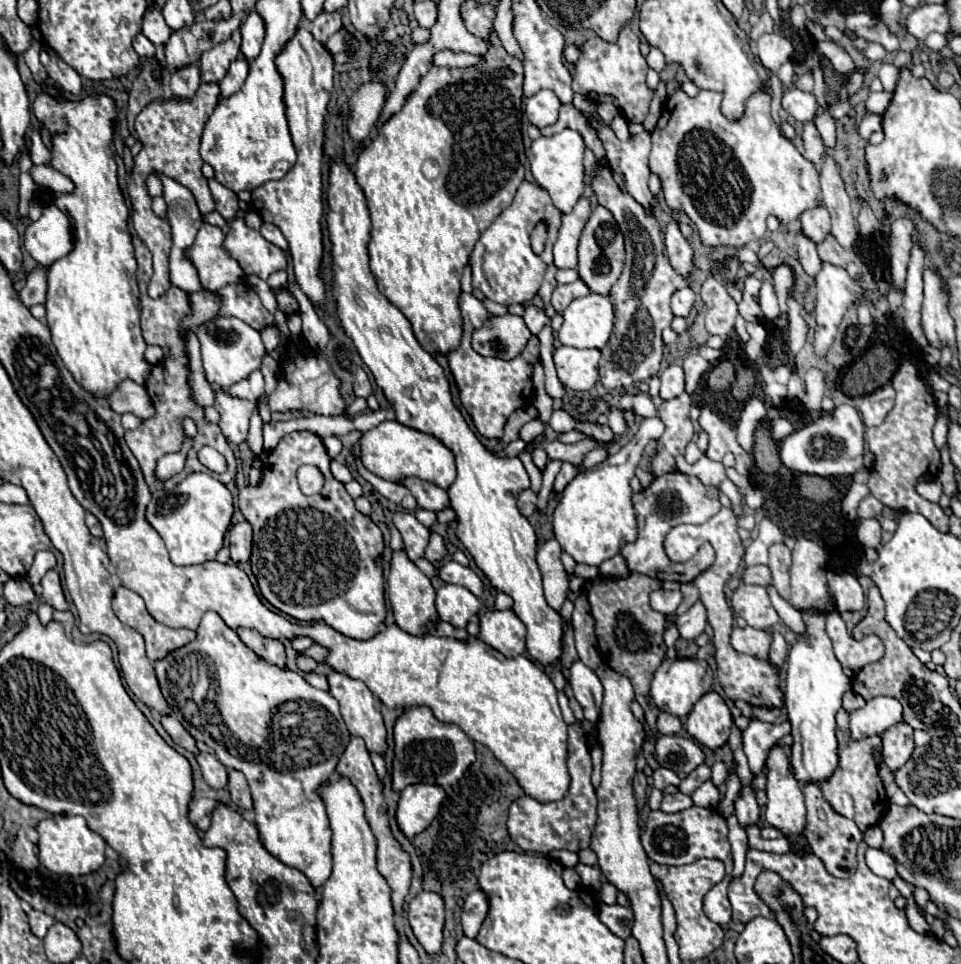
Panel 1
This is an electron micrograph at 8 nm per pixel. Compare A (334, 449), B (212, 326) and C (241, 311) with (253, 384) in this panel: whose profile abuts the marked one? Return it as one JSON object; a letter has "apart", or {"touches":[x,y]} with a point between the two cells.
{"A":"apart","B":{"touches":[244,378]},"C":"apart"}

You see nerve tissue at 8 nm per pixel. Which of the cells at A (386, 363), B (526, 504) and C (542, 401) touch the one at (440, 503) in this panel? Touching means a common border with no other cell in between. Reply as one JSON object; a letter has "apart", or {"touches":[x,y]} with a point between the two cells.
{"A":{"touches":[449,499]},"B":"apart","C":"apart"}

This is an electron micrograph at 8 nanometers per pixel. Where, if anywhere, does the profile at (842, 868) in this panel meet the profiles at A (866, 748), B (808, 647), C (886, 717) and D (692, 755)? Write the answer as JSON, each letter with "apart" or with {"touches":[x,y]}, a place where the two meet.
{"A":{"touches":[838,812]},"B":{"touches":[811,783]},"C":"apart","D":"apart"}

